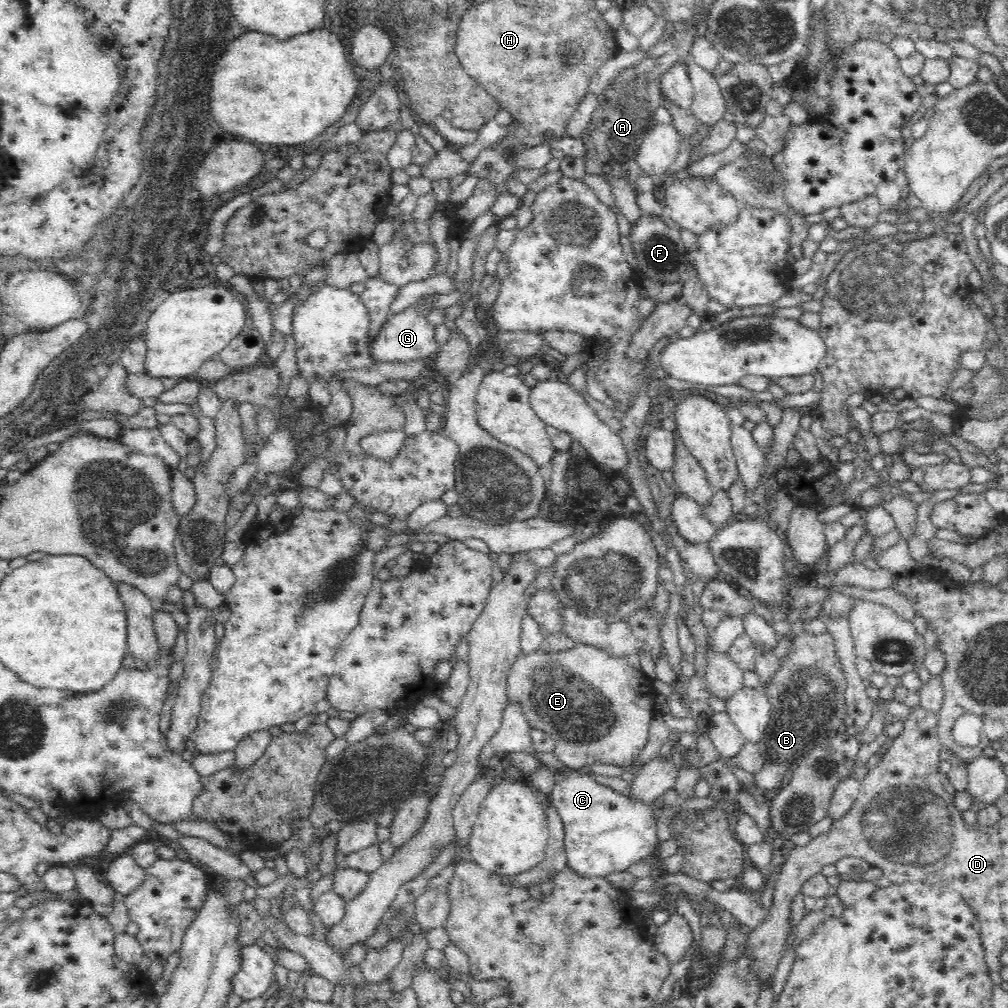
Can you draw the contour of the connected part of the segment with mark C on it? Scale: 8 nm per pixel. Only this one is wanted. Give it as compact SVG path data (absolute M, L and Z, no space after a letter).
M558 772L555 775L555 785L550 800L564 821L567 866L576 872L576 875L605 878L612 873L627 871L632 864L658 852L660 844L656 837L658 819L651 811L651 804L644 804L639 800L632 800L628 796L616 793L612 788L591 779L588 773Z

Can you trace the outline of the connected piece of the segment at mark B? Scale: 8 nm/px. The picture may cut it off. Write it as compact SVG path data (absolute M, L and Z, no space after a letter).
M828 631L824 634L801 632L792 640L778 673L761 687L772 705L773 716L759 743L762 770L753 774L760 788L778 790L792 778L792 772L816 744L830 738L829 734L843 731L847 714L845 686L835 641Z

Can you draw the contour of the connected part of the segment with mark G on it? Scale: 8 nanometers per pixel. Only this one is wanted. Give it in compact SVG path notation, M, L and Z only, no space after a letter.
M431 295L418 298L410 308L389 318L380 330L379 335L371 344L371 357L375 362L412 362L412 360L424 359L438 351L440 344L434 338L434 325L426 320L426 315L434 308L431 306Z

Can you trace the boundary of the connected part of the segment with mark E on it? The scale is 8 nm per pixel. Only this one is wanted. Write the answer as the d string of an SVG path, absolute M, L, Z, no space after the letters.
M578 643L572 650L564 650L562 652L546 652L540 648L530 654L520 653L518 658L516 658L515 664L512 664L512 670L510 670L510 674L507 677L507 697L509 702L517 702L521 706L524 717L526 717L526 721L528 721L528 725L531 728L534 727L552 736L555 743L552 753L570 769L578 769L592 764L614 764L616 766L633 764L640 756L640 752L644 750L644 746L646 746L649 738L650 722L652 722L656 714L652 702L652 698L655 695L656 690L653 687L652 680L642 671L632 668L626 657L610 656L604 650L583 643Z

